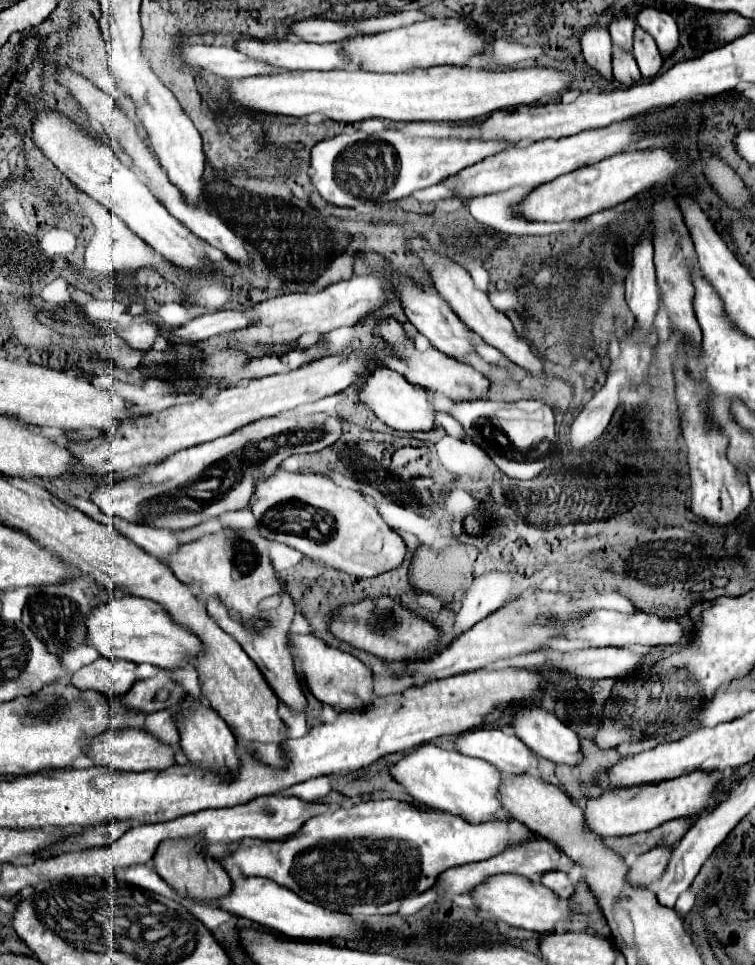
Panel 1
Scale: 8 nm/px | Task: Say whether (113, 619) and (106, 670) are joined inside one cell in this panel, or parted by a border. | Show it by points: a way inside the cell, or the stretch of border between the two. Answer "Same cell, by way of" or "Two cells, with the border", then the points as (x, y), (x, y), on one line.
Two cells, with the border (101, 656), (104, 656), (105, 658), (111, 660), (124, 660), (137, 664)

